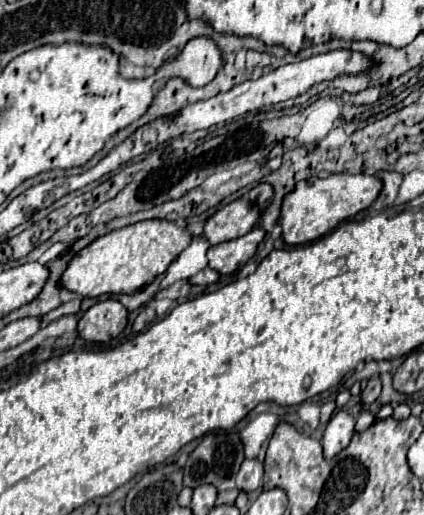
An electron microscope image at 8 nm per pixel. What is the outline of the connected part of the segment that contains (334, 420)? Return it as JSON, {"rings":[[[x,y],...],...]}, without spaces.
{"rings":[[[344,410],[336,412],[330,418],[324,430],[324,438],[322,438],[326,460],[332,460],[338,452],[342,452],[350,444],[352,434],[354,434],[354,416],[350,416]]]}

